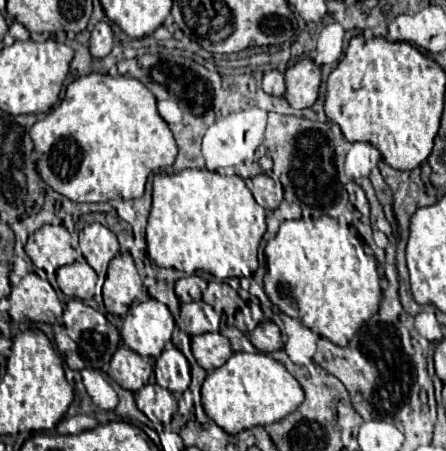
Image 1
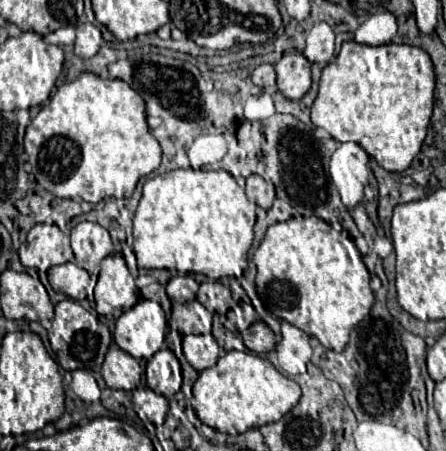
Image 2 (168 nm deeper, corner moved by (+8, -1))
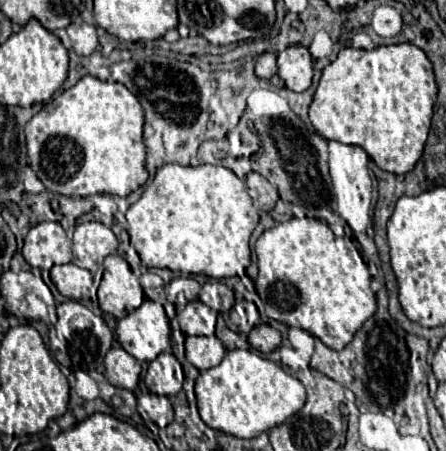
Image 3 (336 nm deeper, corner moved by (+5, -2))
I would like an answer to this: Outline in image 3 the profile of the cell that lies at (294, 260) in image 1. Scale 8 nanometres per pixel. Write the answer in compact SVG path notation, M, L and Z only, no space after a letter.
M291 217L267 229L255 243L258 266L255 289L265 313L289 327L305 329L331 349L343 349L377 311L371 275L355 246L352 237L335 235L319 219Z

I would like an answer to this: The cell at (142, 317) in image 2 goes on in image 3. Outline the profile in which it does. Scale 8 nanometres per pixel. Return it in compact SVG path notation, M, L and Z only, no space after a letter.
M145 299L139 309L119 319L117 339L137 361L153 361L169 347L171 325L161 303Z

